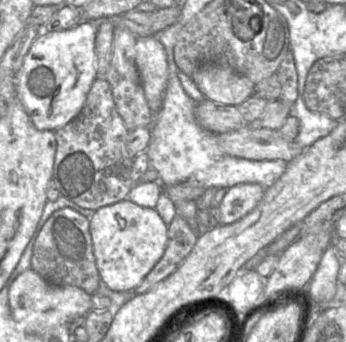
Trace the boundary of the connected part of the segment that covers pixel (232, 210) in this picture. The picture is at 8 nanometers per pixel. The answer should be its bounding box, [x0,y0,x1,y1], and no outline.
[217,183,264,225]

